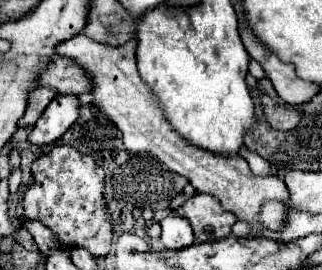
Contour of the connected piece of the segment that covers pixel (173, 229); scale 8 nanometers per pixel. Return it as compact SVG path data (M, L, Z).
M167 215L161 221L161 241L167 249L171 251L179 251L185 249L189 245L193 245L193 229L189 225L189 221L181 215Z

